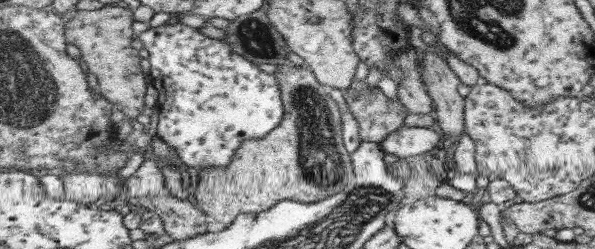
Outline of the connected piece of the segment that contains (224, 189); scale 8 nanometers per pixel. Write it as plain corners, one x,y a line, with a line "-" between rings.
289,63
278,68
276,76
277,81
281,81
285,107
284,120
280,126
261,140
249,140
243,143
228,167
209,167
208,170
199,170
199,186
207,188
209,192
205,192
203,198
195,202
205,213
213,214
215,220
223,222
225,226
229,226
239,215
268,211
280,200
314,203
328,199
341,192
354,175
352,153
347,152
343,144
342,110
338,102
329,97
328,88
321,84
309,67
303,68

